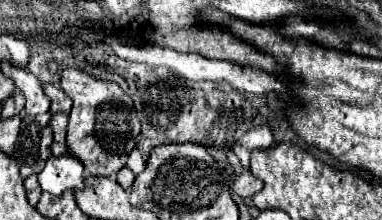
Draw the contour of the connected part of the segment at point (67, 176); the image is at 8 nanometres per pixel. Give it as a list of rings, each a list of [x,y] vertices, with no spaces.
[[[50,156],[46,166],[38,174],[40,188],[52,196],[60,196],[64,190],[82,188],[84,166],[74,156]]]

